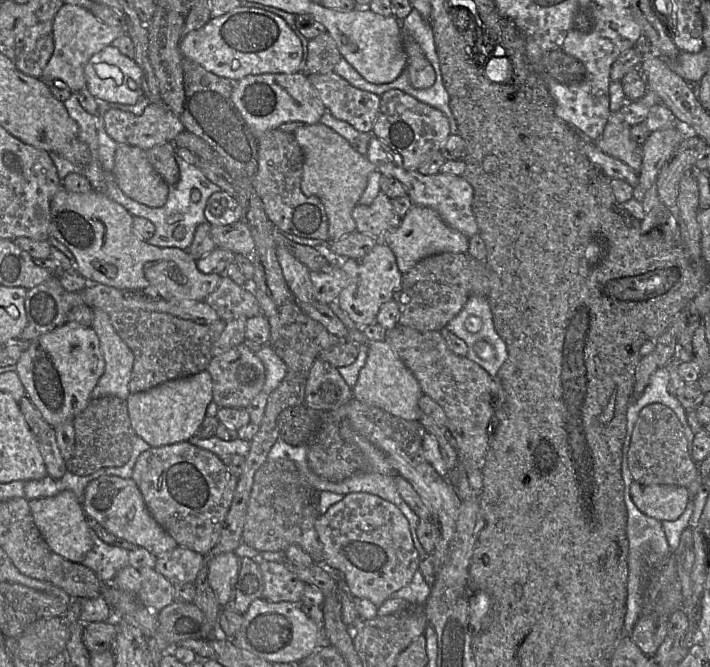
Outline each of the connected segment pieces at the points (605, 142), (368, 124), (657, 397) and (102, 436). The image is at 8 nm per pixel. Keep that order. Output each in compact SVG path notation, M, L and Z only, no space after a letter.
M611 112L602 135L594 142L603 153L622 161L637 174L642 166L642 147L631 139L631 126L623 115Z
M334 72L307 76L327 111L356 130L372 134L380 96L353 87Z
M677 359L672 360L666 366L655 371L643 393L632 401L627 409L627 434L623 444L623 455L627 457L627 451L630 444L631 434L636 423L640 410L647 405L667 406L672 410L679 410L685 413L687 420L687 412L679 402L677 396L670 394L668 385L670 381L671 371L677 370L681 362Z
M112 395L92 399L73 422L75 443L73 455L65 461L67 471L87 476L101 468L123 466L129 460L136 434L131 427L126 400Z

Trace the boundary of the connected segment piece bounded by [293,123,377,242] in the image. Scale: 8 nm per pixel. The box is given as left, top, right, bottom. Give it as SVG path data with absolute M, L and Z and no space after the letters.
M323 124L301 125L293 134L304 154L301 189L306 196L317 197L324 205L329 242L358 232L352 211L359 204L369 174L377 170L375 165L357 152L345 138Z

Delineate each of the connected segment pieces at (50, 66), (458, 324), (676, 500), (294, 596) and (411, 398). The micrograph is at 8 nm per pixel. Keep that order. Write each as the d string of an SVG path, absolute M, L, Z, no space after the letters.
M71 4L59 9L53 21L53 54L43 70L41 79L48 84L60 80L72 91L77 93L86 86L85 66L93 55L100 52L119 36L125 35L124 26L108 26L98 20L90 11Z
M470 295L461 311L448 323L446 330L462 339L468 347L467 358L478 364L495 378L508 357L507 346L498 335L493 323L493 315L487 297Z
M633 481L629 492L641 512L660 522L677 520L691 501L688 487L641 485Z
M259 556L254 560L258 563L264 581L262 599L273 603L290 602L297 605L301 602L306 583L299 580L281 562L267 561Z
M387 338L385 341L368 343L366 363L352 392L358 401L380 408L395 417L408 421L419 420L418 402L423 392L413 373L395 353Z

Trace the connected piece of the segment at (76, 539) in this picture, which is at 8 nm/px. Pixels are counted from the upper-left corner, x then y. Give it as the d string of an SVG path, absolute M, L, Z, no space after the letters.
M63 490L55 496L28 500L34 522L48 546L56 554L82 563L93 546L89 519L82 504L71 490Z

